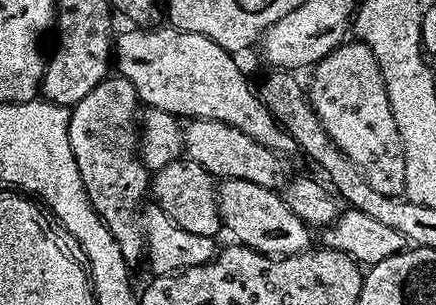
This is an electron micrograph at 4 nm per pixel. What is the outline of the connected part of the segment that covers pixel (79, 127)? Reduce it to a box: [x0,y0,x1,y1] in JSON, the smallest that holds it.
[68,75,152,263]

